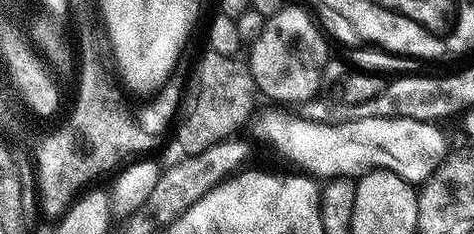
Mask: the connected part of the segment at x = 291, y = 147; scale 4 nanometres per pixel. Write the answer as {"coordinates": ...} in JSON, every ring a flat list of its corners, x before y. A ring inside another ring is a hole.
{"coordinates":[[271,113,263,121,263,133,269,140,275,143,276,149,284,153,289,160,295,165,300,165,300,170,306,171,312,178,330,179,332,177,349,177,352,179,358,179,365,173,372,173,374,169,384,169,385,171,393,171,397,175,401,175,401,179,410,181,412,183,422,183,428,181,431,176,437,172,439,166,447,160,449,156,449,148,447,149,447,137,439,130,438,124,429,121,418,121,417,119,405,119,404,117,370,117,369,119,361,119,357,121,343,121,338,123,339,125,325,125,321,121,305,121,303,119,297,119,295,117,289,117,281,113]]}

